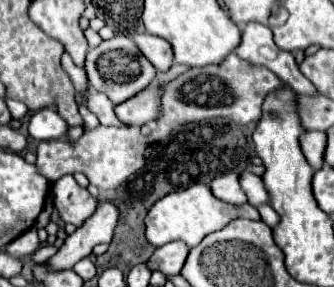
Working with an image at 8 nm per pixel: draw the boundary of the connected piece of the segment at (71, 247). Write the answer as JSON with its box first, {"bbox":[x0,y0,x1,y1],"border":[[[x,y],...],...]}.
{"bbox":[48,203,118,269],"border":[[[98,203],[96,213],[90,219],[86,219],[84,225],[78,227],[72,235],[68,235],[68,239],[48,261],[48,265],[52,269],[72,269],[80,259],[92,253],[94,245],[112,241],[116,221],[118,209],[112,203]]]}

